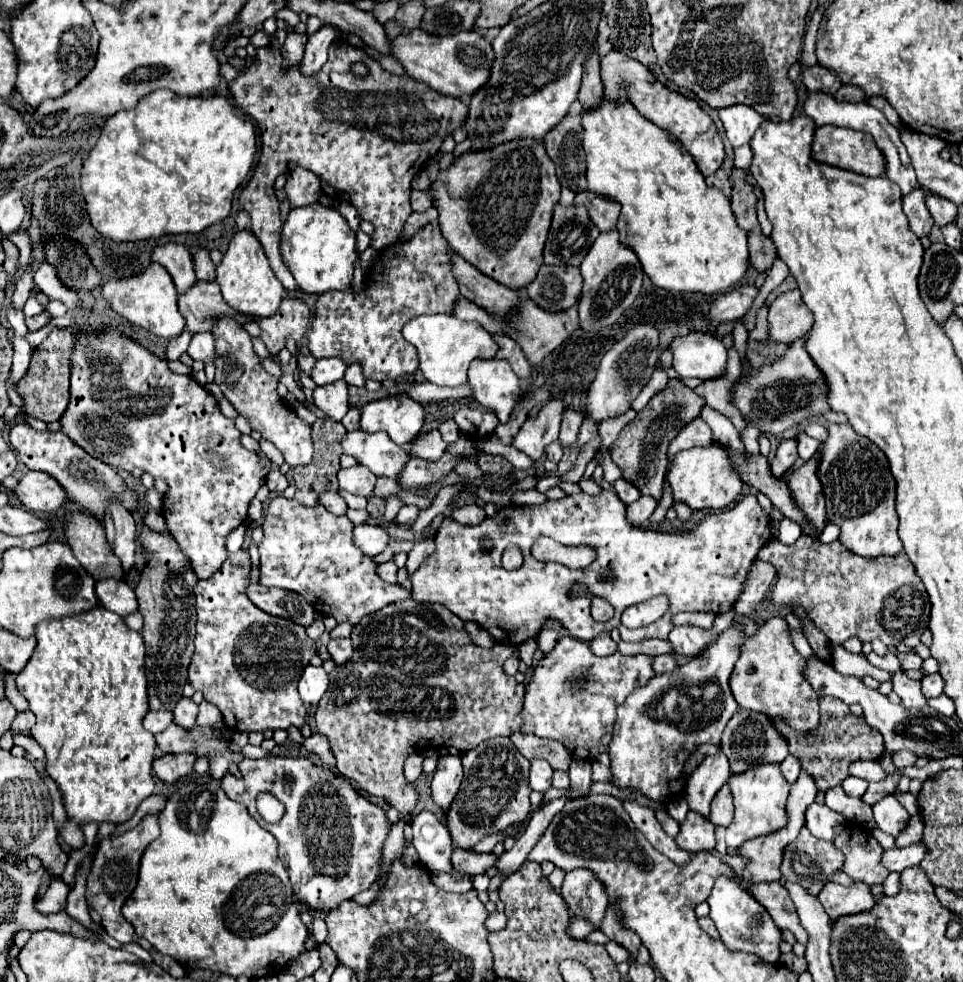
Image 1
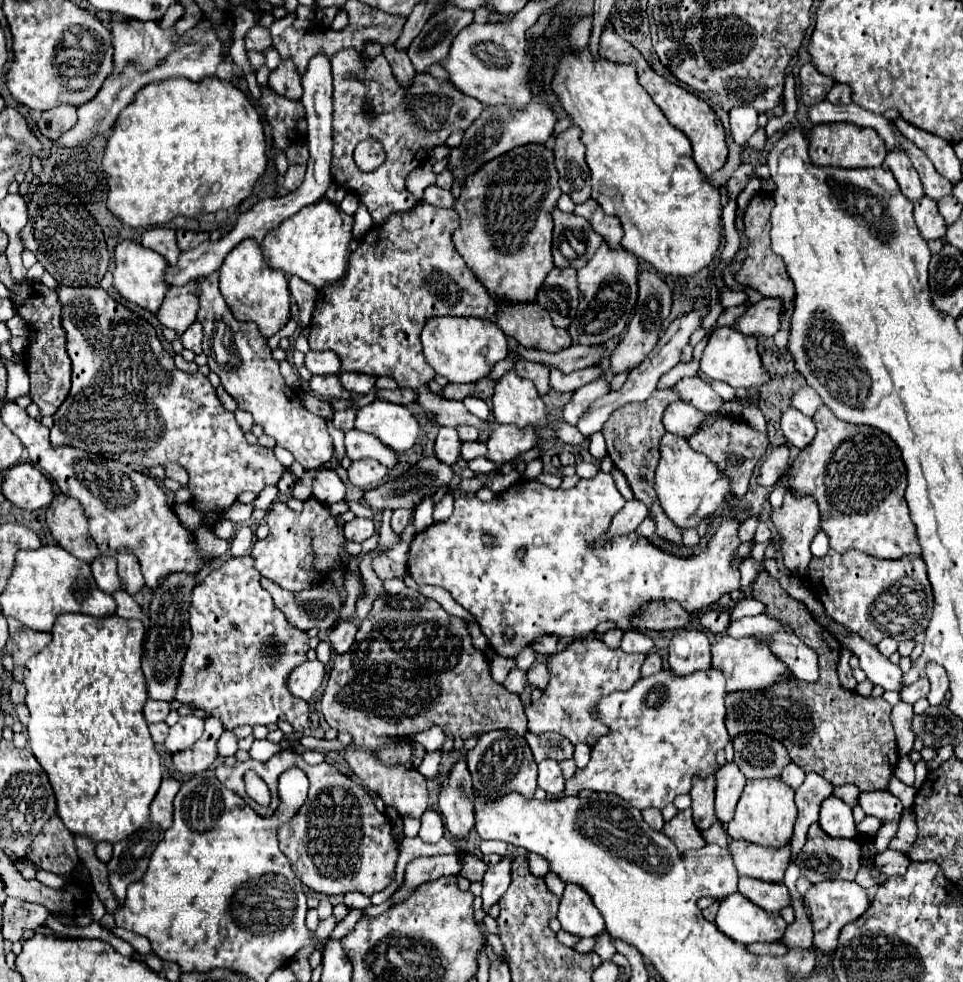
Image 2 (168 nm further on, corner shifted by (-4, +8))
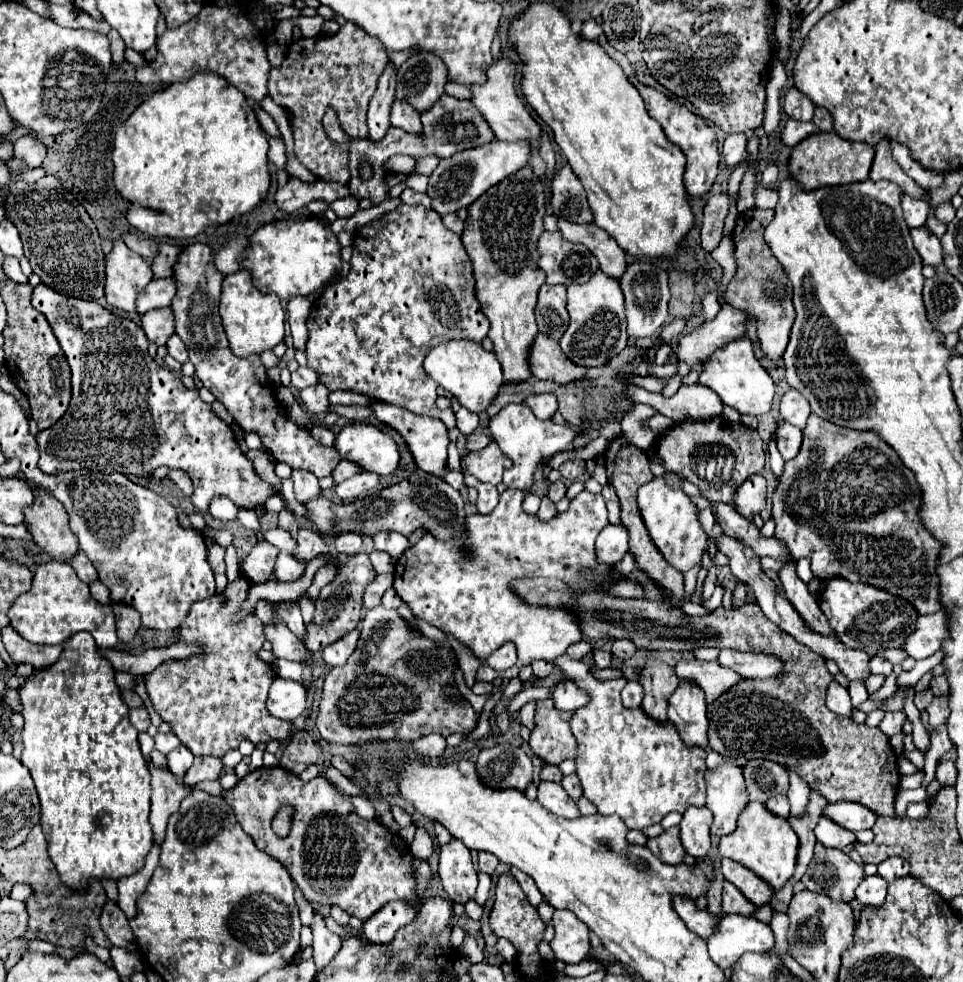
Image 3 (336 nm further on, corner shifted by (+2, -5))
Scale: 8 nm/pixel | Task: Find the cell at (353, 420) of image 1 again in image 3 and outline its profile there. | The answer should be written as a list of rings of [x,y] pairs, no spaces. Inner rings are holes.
[[[314,426],[312,428],[312,436],[320,442],[320,444],[326,444],[326,446],[334,446],[336,442],[336,434],[324,426]]]

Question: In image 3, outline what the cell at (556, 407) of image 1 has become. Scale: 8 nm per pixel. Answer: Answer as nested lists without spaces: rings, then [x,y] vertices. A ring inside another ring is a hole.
[[[490,442],[484,450],[472,452],[462,460],[464,472],[472,474],[480,482],[490,482],[494,486],[502,482],[502,474],[510,466],[512,466],[512,460],[498,450],[496,442]]]

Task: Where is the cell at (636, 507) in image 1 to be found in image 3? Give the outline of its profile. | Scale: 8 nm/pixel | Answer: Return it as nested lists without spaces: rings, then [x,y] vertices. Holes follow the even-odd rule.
[[[622,524],[606,526],[596,540],[596,556],[600,562],[614,566],[628,552],[628,530]]]

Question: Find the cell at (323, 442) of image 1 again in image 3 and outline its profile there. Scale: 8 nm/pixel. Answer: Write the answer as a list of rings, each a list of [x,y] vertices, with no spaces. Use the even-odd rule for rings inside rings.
[[[282,510],[282,512],[280,512],[278,526],[282,526],[282,528],[290,530],[290,532],[292,532],[292,536],[296,538],[296,526],[298,526],[298,522],[296,522],[296,518],[294,518],[294,514],[292,514],[290,510]]]

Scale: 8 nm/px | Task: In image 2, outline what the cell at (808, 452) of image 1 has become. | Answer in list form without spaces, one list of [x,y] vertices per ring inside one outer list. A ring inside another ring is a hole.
[[[788,407],[786,411],[782,411],[780,429],[782,429],[786,441],[798,449],[804,449],[806,445],[810,445],[810,441],[816,435],[814,421],[806,415],[798,413],[794,407]]]

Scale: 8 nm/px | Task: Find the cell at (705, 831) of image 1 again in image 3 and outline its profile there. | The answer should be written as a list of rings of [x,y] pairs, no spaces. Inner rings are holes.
[[[668,828],[664,830],[658,838],[650,838],[646,842],[646,846],[658,854],[660,860],[664,860],[666,864],[682,864],[684,862],[684,856],[686,856],[686,850],[680,842],[680,828]]]

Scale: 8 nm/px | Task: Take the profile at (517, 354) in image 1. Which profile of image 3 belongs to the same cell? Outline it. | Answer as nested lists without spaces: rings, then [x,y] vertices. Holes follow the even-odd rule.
[[[532,394],[524,400],[530,410],[536,414],[536,418],[552,418],[552,414],[558,408],[556,396],[548,396],[548,394]]]

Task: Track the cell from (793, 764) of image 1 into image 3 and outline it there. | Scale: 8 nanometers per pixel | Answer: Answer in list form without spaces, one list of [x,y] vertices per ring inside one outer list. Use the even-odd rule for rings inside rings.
[[[776,794],[776,796],[772,796],[766,804],[768,804],[768,810],[772,810],[774,814],[780,814],[780,816],[788,818],[790,804],[788,804],[788,796],[786,796],[786,794]]]

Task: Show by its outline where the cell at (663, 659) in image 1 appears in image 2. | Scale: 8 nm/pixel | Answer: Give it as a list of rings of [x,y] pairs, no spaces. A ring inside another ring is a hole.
[[[650,653],[646,657],[646,661],[642,663],[642,677],[650,677],[650,675],[654,675],[658,671],[662,671],[662,659],[660,659],[660,655]]]

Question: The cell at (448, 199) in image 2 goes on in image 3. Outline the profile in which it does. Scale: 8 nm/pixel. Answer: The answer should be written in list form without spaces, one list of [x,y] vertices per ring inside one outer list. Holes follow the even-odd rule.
[[[446,214],[446,216],[442,216],[442,222],[444,222],[444,226],[446,226],[448,230],[452,230],[452,232],[456,232],[456,234],[462,234],[464,222],[462,222],[456,214]]]

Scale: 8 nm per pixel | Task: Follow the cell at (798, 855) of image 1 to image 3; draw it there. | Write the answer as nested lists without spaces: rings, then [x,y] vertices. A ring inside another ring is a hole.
[[[820,842],[816,844],[814,860],[808,864],[802,882],[812,892],[822,892],[832,900],[852,902],[854,890],[862,882],[864,870],[858,868],[850,856],[836,848],[824,848]]]

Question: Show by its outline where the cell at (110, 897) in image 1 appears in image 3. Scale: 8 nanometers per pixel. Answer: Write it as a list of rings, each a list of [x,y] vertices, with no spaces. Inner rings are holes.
[[[146,758],[150,774],[152,774],[152,810],[150,810],[150,824],[154,830],[154,844],[160,846],[166,836],[166,824],[172,812],[178,810],[184,796],[190,794],[184,786],[176,784],[170,772],[156,768],[150,758]]]

